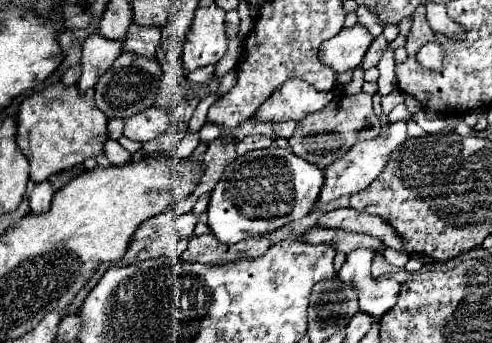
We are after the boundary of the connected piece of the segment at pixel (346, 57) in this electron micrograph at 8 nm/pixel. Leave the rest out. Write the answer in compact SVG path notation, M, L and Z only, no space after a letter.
M353 24L351 28L343 28L337 36L323 42L319 48L319 58L335 72L345 72L349 68L357 68L371 46L371 32L363 24Z

